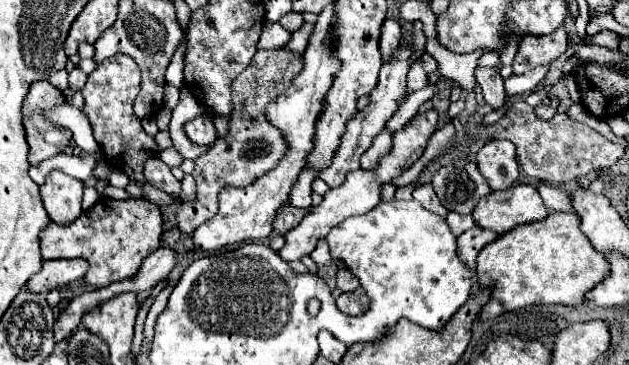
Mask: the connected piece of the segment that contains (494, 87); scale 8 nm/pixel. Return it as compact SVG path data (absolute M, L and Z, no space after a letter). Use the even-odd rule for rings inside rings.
M476 69L476 79L478 79L478 85L484 93L486 103L492 105L494 109L502 109L506 103L506 91L504 91L504 83L502 83L502 77L498 75L498 71Z

